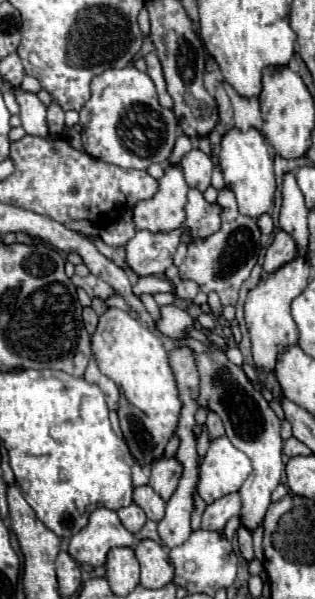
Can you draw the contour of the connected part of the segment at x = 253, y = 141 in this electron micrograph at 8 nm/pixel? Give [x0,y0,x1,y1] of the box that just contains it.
[219,127,277,219]

